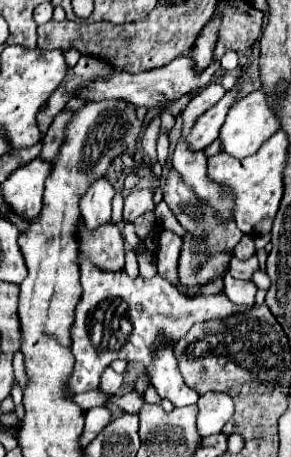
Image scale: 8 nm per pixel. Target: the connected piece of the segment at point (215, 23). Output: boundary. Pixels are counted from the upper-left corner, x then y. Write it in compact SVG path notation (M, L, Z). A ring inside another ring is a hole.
M209 20L195 40L195 52L191 58L195 60L197 70L207 68L209 62L213 60L213 48L217 42L217 28L219 28L219 20Z

